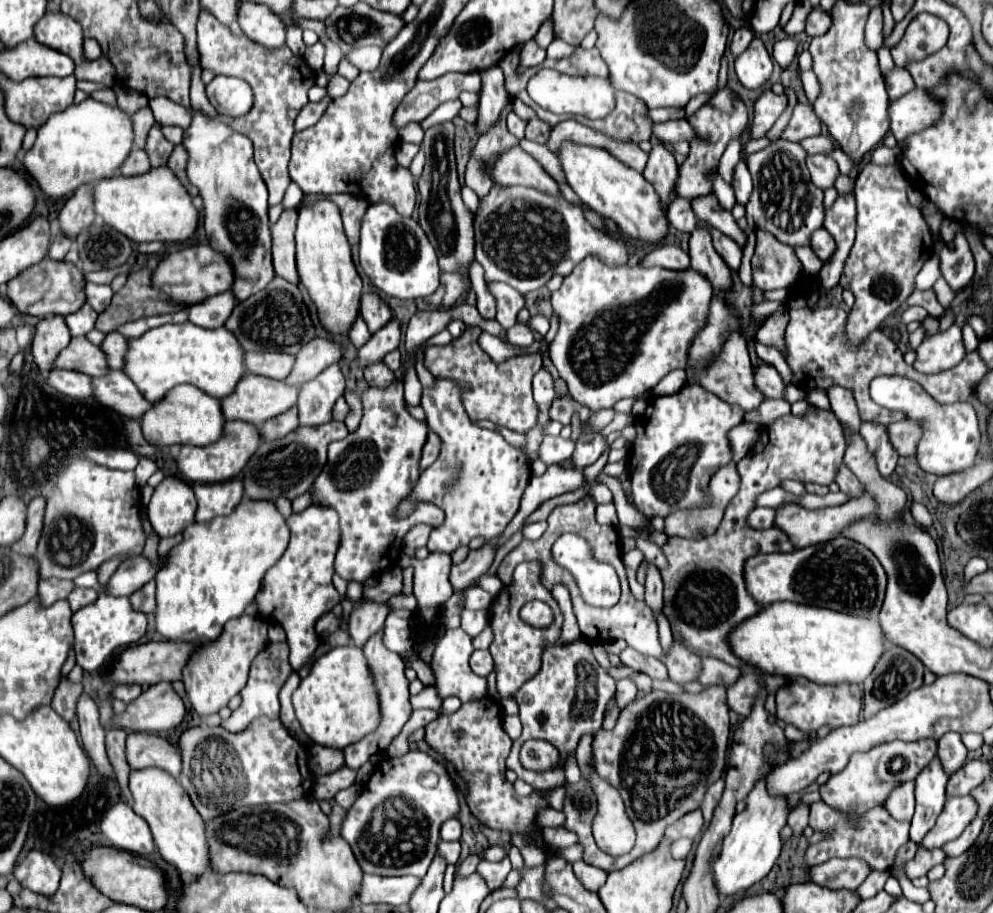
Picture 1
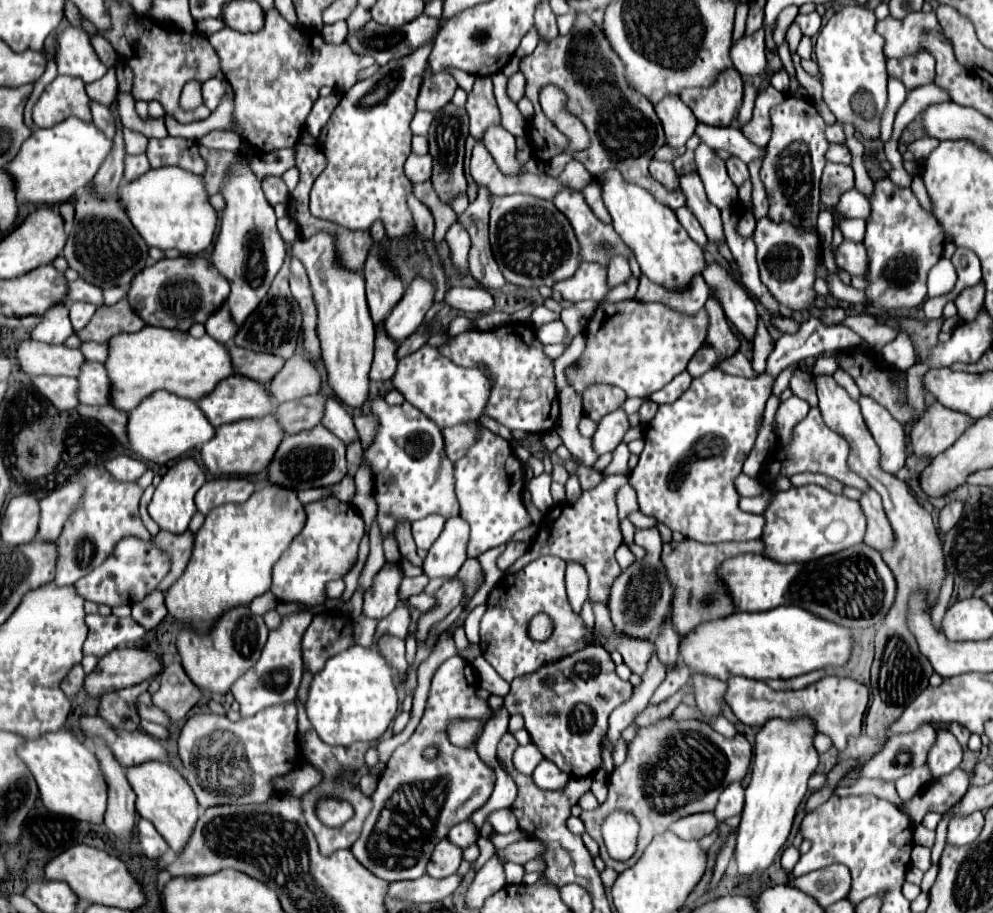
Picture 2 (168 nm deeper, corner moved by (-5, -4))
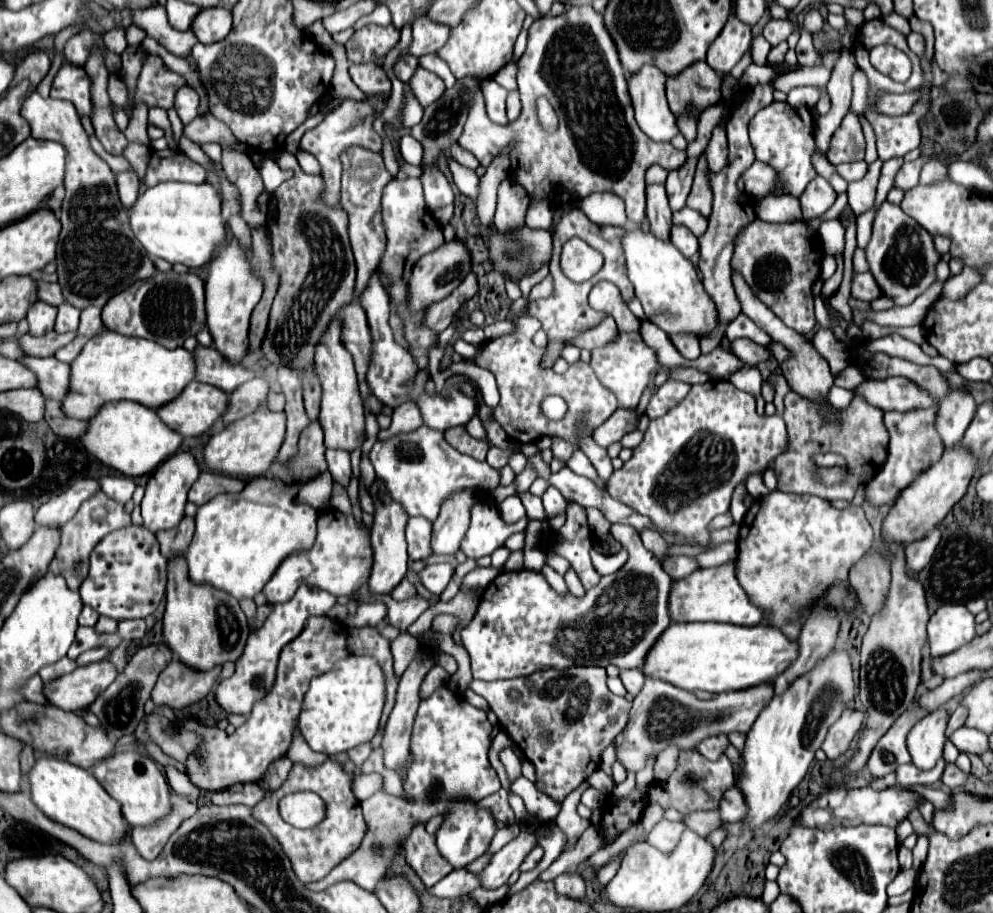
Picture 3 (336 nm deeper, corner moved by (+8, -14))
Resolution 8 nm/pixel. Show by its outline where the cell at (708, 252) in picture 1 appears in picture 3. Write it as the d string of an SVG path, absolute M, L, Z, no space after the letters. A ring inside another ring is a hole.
M739 338L731 342L731 352L745 364L759 364L761 360L769 358L769 352L765 346L755 344L753 340L747 338Z

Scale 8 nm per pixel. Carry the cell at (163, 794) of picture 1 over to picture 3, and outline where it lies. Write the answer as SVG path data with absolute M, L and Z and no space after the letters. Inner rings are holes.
M117 752L115 756L111 756L111 760L97 764L91 772L107 790L107 794L121 804L123 818L131 826L153 826L171 812L171 792L167 778L159 770L155 760L141 756L141 752Z

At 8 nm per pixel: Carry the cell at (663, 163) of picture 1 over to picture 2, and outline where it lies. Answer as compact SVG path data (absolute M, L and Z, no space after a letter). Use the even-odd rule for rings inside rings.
M664 96L660 102L654 104L654 110L658 118L662 120L664 132L666 132L666 144L668 146L684 146L686 140L694 134L698 122L692 110L680 100L680 96Z

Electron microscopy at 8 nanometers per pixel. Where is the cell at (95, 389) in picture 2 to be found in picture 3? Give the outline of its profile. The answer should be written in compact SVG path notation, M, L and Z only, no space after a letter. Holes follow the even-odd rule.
M23 358L21 360L29 370L33 370L37 374L39 380L39 390L51 398L51 400L59 400L63 402L63 396L67 396L69 392L69 380L71 380L71 366L65 362L51 358Z

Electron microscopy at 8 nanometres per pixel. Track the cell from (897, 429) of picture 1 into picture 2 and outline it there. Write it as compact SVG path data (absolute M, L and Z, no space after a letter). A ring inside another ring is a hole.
M932 404L912 428L914 454L934 458L936 454L950 448L972 422L974 420L968 414L948 410L940 404Z

